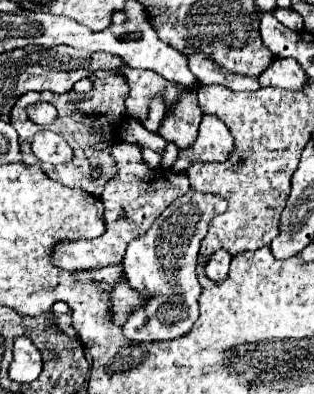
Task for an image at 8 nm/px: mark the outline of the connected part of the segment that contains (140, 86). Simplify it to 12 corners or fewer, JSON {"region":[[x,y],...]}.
{"region":[[121,71],[129,83],[127,115],[147,119],[153,95],[165,95],[171,107],[179,83],[161,79],[155,71]]}

